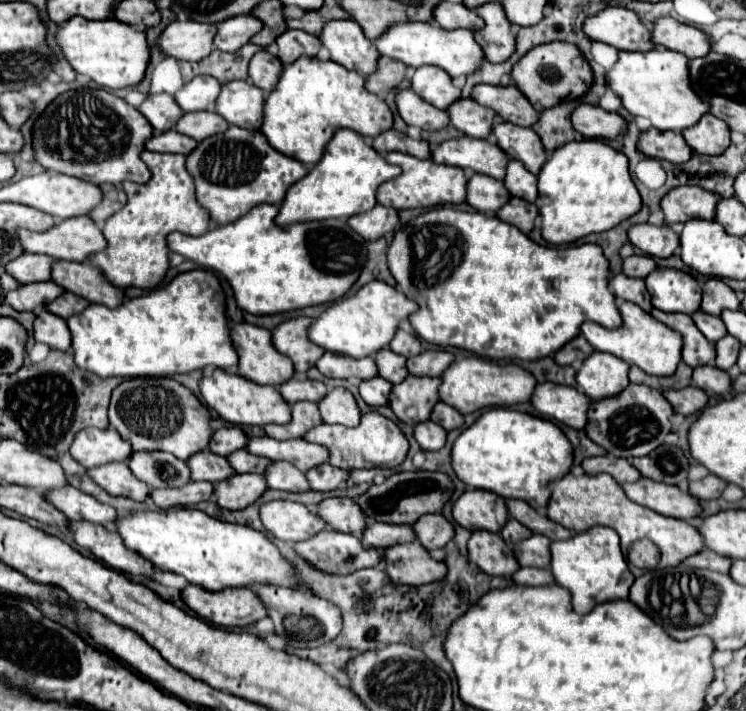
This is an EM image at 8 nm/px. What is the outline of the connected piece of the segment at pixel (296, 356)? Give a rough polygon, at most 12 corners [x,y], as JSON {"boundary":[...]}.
{"boundary":[[312,318],[282,322],[276,350],[306,372],[326,352],[308,340]]}

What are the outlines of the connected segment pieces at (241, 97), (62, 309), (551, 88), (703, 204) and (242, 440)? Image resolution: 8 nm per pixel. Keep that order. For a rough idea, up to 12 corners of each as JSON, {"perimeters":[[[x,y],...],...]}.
{"perimeters":[[[222,86],[214,110],[228,124],[260,130],[264,90]],[[64,292],[46,310],[66,318],[90,306],[86,298]],[[570,42],[532,48],[512,78],[538,112],[582,98],[594,82]],[[678,186],[662,198],[668,224],[714,220],[720,196]],[[220,428],[208,450],[228,456],[248,446],[242,428]]]}

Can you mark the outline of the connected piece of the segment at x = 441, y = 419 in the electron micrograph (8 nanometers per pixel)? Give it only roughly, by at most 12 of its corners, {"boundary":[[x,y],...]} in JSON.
{"boundary":[[438,402],[430,420],[446,430],[462,428],[464,416]]}

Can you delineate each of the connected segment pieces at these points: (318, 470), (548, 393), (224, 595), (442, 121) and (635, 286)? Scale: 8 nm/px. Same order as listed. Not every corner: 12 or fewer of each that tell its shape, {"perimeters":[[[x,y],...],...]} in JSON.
{"perimeters":[[[330,464],[306,476],[312,490],[330,492],[344,486],[350,472]],[[536,386],[532,406],[574,430],[586,426],[590,398],[572,386]],[[250,588],[208,592],[182,600],[214,626],[244,628],[268,616]],[[414,90],[396,96],[402,120],[424,130],[442,130],[448,112],[428,104]],[[624,274],[610,278],[618,300],[638,304],[650,312],[652,302],[646,284]]]}

